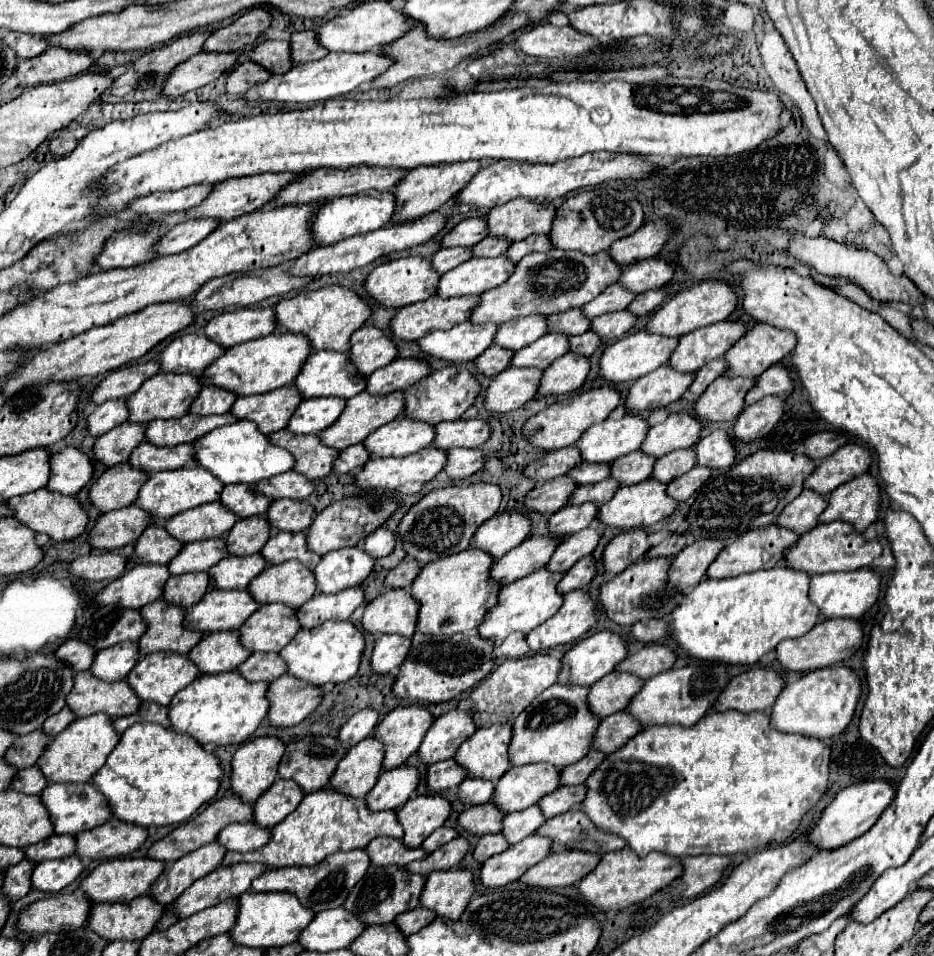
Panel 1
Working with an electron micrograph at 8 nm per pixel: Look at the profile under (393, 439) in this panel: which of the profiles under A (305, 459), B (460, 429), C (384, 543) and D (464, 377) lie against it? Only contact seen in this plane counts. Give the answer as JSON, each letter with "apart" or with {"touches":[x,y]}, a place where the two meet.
{"A":"apart","B":{"touches":[433,437]},"C":"apart","D":{"touches":[418,420]}}

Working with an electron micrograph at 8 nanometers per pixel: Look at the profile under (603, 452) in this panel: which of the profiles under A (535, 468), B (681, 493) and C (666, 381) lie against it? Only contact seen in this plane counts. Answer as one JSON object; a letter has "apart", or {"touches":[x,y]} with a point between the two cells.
{"A":{"touches":[578,451]},"B":"apart","C":{"touches":[636,412]}}

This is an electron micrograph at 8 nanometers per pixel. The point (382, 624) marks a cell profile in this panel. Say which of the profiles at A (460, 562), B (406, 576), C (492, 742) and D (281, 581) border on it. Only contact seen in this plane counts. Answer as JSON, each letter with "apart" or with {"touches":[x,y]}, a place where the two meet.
{"A":{"touches":[417,607]},"B":{"touches":[396,588]},"C":"apart","D":"apart"}

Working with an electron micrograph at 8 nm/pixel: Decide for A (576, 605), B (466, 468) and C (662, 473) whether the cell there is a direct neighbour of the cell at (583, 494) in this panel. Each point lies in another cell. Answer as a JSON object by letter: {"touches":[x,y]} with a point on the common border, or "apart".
{"A":"apart","B":"apart","C":"apart"}

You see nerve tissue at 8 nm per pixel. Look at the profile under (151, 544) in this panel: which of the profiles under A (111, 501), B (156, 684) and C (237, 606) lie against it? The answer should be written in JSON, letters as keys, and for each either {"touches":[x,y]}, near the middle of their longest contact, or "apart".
{"A":"apart","B":"apart","C":"apart"}

